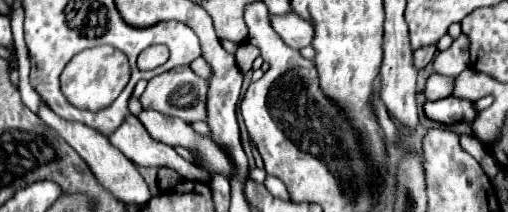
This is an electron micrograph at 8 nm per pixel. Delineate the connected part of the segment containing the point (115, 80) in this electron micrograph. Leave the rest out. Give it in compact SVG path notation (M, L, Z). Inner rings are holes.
M98 46L80 52L70 60L70 64L66 64L60 76L62 92L68 98L68 102L84 110L100 110L112 104L118 98L118 94L124 90L128 80L130 80L130 66L126 56L122 56L122 52L110 46Z

